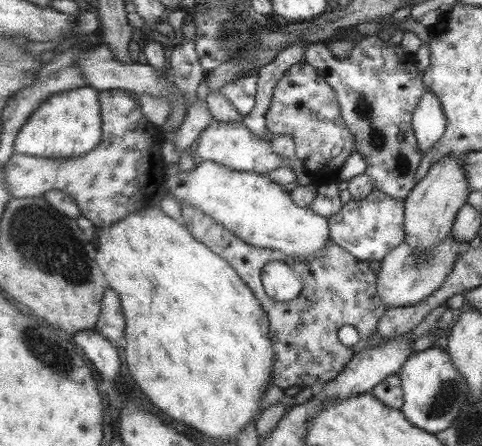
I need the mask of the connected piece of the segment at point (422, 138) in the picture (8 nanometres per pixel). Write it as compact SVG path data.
M427 89L423 94L423 100L419 101L418 109L415 110L414 129L416 137L419 141L419 147L422 149L423 155L434 148L441 140L443 140L444 134L448 127L448 118L446 111L443 108L443 103L431 90Z

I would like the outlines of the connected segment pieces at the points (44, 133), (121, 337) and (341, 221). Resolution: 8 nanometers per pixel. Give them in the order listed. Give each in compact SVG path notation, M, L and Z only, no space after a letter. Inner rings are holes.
M91 86L47 98L21 128L16 152L40 158L71 159L86 156L102 143L103 119L100 92Z
M107 289L105 298L103 298L102 316L99 317L96 328L116 347L123 346L126 348L128 345L126 339L126 316L123 312L121 298L119 298L119 294L115 292L115 289Z
M375 187L367 198L345 204L343 210L329 218L331 241L351 251L363 262L375 260L381 263L393 249L406 242L405 218L406 200L395 200Z

